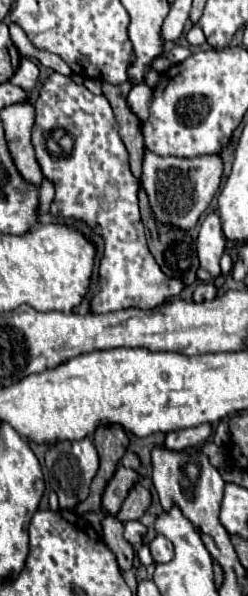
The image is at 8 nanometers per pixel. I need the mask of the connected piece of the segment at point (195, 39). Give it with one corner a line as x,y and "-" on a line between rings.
194,24
186,34
186,40
188,40
188,44
190,46
200,46
200,44
204,44
206,42
206,38
204,38
204,32
198,28
198,24

